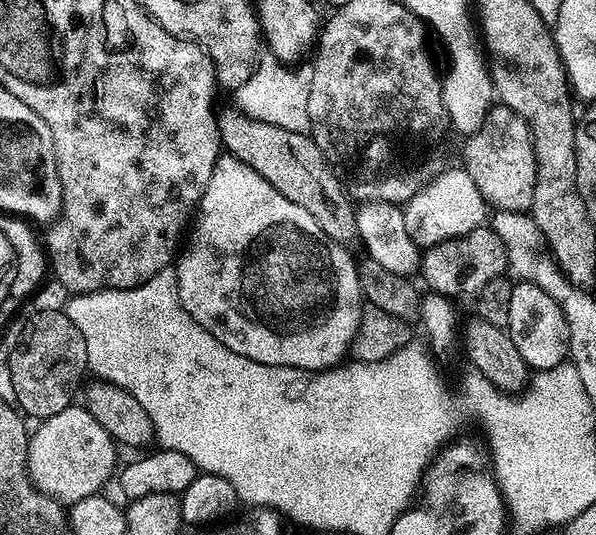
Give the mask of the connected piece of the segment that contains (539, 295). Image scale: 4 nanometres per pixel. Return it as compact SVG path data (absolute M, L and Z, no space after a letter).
M524 281L513 283L507 330L511 341L515 341L515 349L519 349L519 357L523 357L534 372L546 371L569 359L567 317L563 317L563 309L559 309L555 297L547 297L539 285Z

